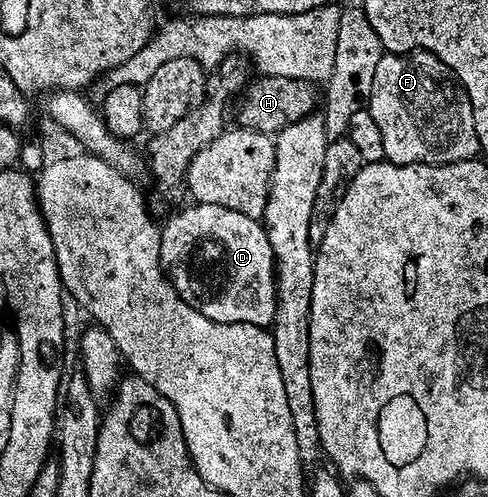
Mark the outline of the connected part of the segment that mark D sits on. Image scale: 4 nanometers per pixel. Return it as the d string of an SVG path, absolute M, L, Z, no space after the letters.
M189 203L173 211L160 229L160 265L168 281L185 302L198 310L198 314L206 314L206 318L214 322L257 326L256 284L268 284L274 262L275 256L263 223L220 205Z

